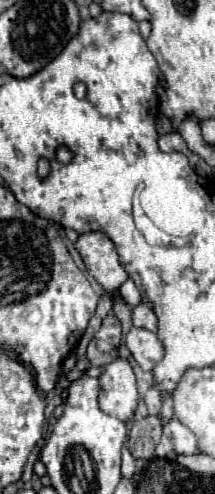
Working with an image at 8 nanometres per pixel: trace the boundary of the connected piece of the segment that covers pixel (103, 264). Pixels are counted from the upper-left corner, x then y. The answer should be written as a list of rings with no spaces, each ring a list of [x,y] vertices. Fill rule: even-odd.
[[[102,232],[80,234],[74,246],[80,252],[90,276],[106,292],[116,292],[128,280],[128,274],[114,250],[114,244],[106,234]]]

